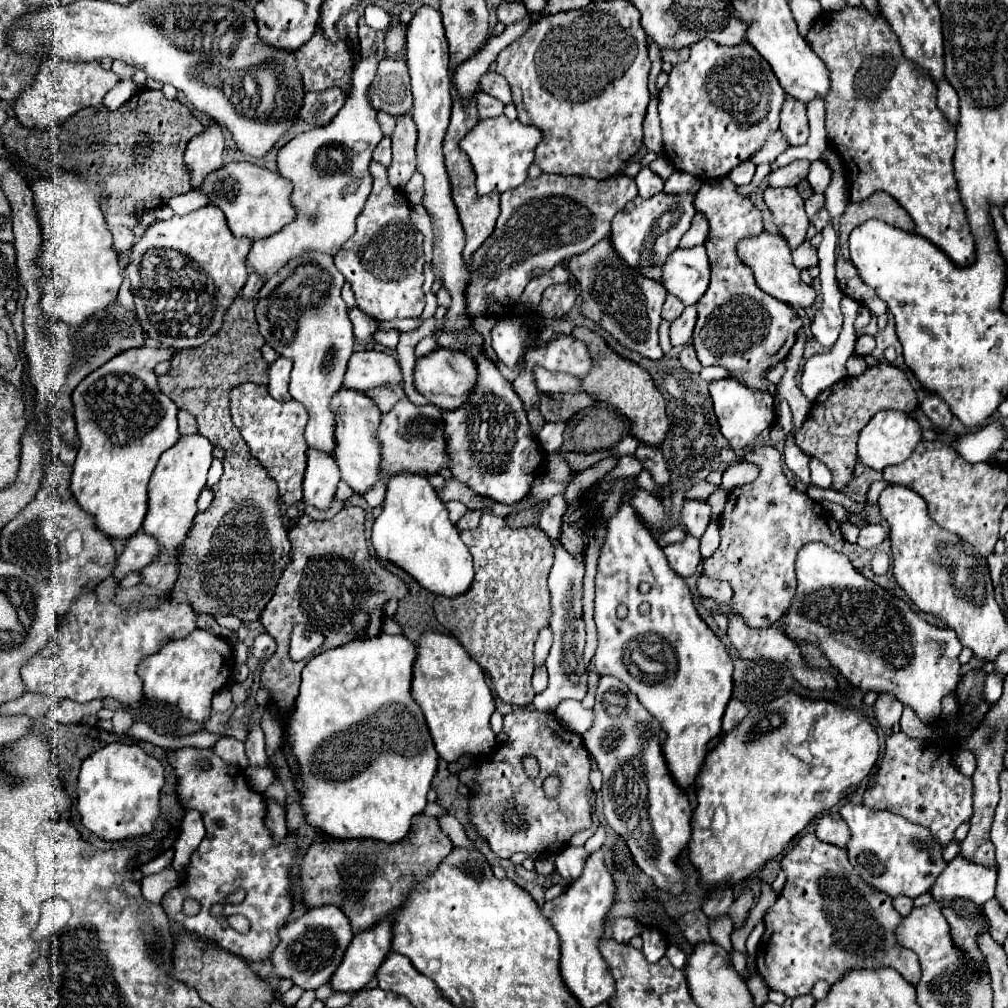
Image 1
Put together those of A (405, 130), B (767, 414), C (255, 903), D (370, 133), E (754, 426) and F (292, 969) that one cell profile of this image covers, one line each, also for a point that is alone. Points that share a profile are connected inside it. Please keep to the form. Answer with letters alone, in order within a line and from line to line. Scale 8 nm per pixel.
A
B E
C
D
F

